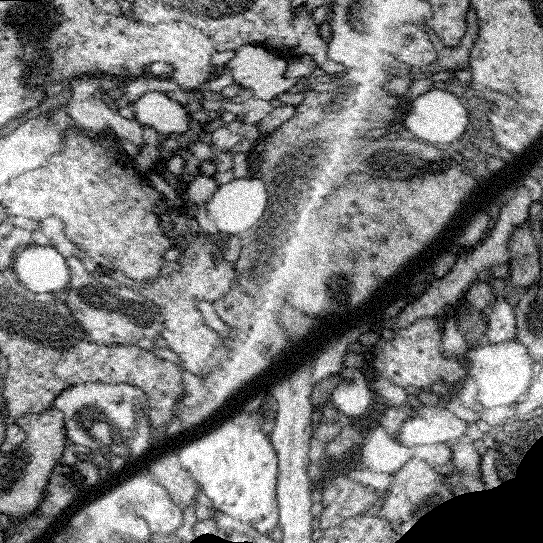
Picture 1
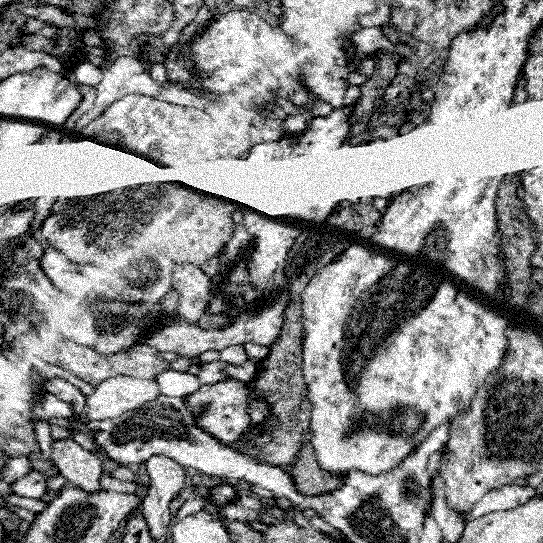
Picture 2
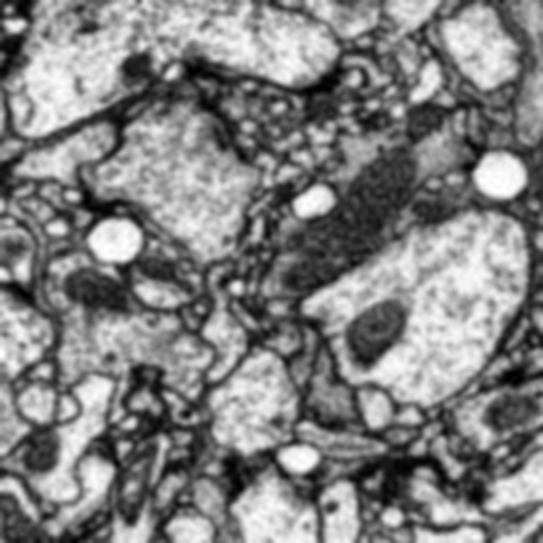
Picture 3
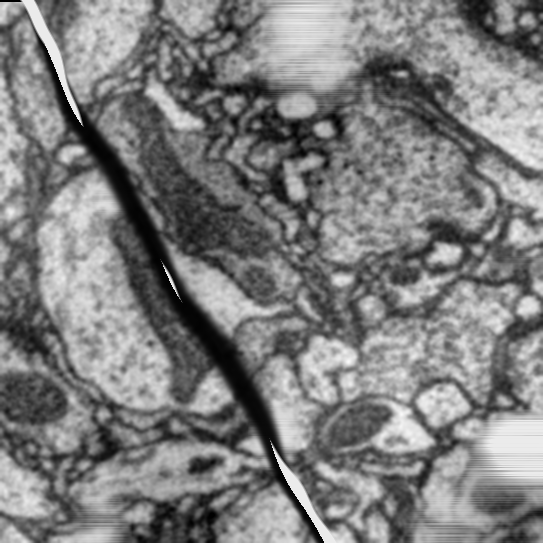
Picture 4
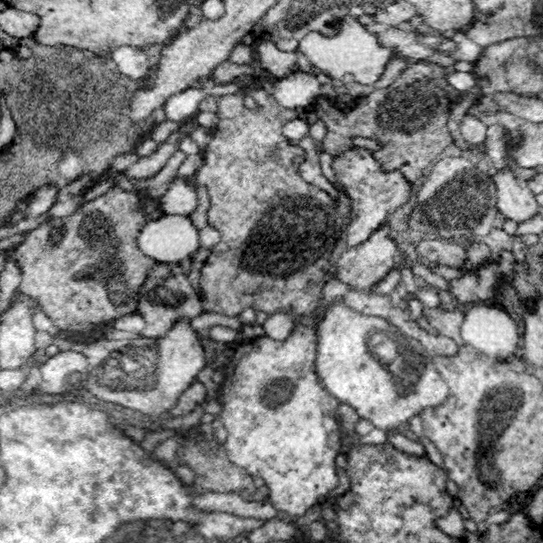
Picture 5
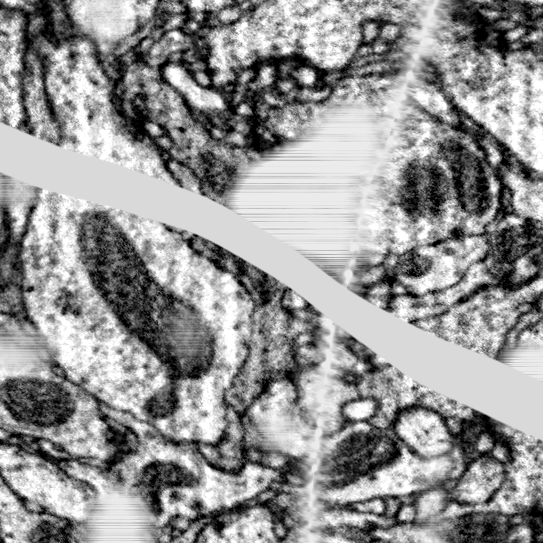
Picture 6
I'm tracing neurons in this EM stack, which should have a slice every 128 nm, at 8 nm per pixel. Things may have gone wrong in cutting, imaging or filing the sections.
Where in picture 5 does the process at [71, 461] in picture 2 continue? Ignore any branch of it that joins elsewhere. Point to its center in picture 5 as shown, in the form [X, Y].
[15, 348]

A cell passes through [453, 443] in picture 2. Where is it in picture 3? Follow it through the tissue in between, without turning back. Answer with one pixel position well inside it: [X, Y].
[495, 416]

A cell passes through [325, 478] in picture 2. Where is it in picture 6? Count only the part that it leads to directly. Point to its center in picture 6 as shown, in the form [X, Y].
[230, 457]

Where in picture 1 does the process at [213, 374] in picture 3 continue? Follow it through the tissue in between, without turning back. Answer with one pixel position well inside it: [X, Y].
[200, 347]

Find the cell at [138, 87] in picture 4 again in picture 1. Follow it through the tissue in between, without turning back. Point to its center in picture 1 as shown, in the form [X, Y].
[399, 87]

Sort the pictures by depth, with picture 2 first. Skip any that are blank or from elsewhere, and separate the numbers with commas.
2, 6, 4, 3, 1, 5

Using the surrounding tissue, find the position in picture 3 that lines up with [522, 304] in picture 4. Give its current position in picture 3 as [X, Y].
[36, 283]

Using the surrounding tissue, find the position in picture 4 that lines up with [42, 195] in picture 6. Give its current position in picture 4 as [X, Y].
[61, 182]

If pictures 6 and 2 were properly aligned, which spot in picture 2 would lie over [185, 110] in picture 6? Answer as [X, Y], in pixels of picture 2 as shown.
[360, 123]

